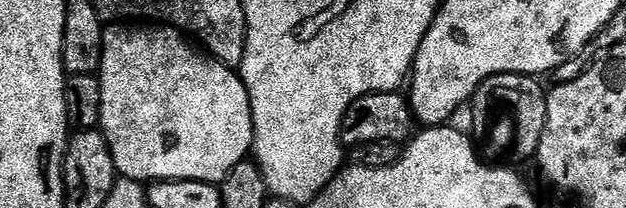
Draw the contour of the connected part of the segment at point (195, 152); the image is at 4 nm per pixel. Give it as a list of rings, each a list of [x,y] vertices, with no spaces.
[[[114,22],[102,33],[102,123],[100,130],[106,136],[108,146],[112,150],[114,164],[118,168],[119,177],[139,182],[155,180],[203,180],[209,184],[218,184],[240,161],[251,155],[254,146],[254,119],[250,109],[250,95],[244,86],[241,75],[235,69],[222,64],[205,51],[199,50],[178,29],[169,26],[123,26]]]

